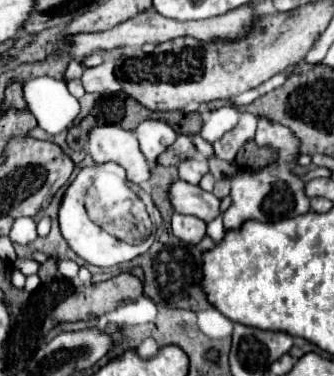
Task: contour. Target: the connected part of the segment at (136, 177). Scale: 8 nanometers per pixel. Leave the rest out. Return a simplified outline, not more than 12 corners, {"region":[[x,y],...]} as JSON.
{"region":[[119,125],[95,127],[95,163],[119,163],[131,183],[151,177],[135,133]]}

